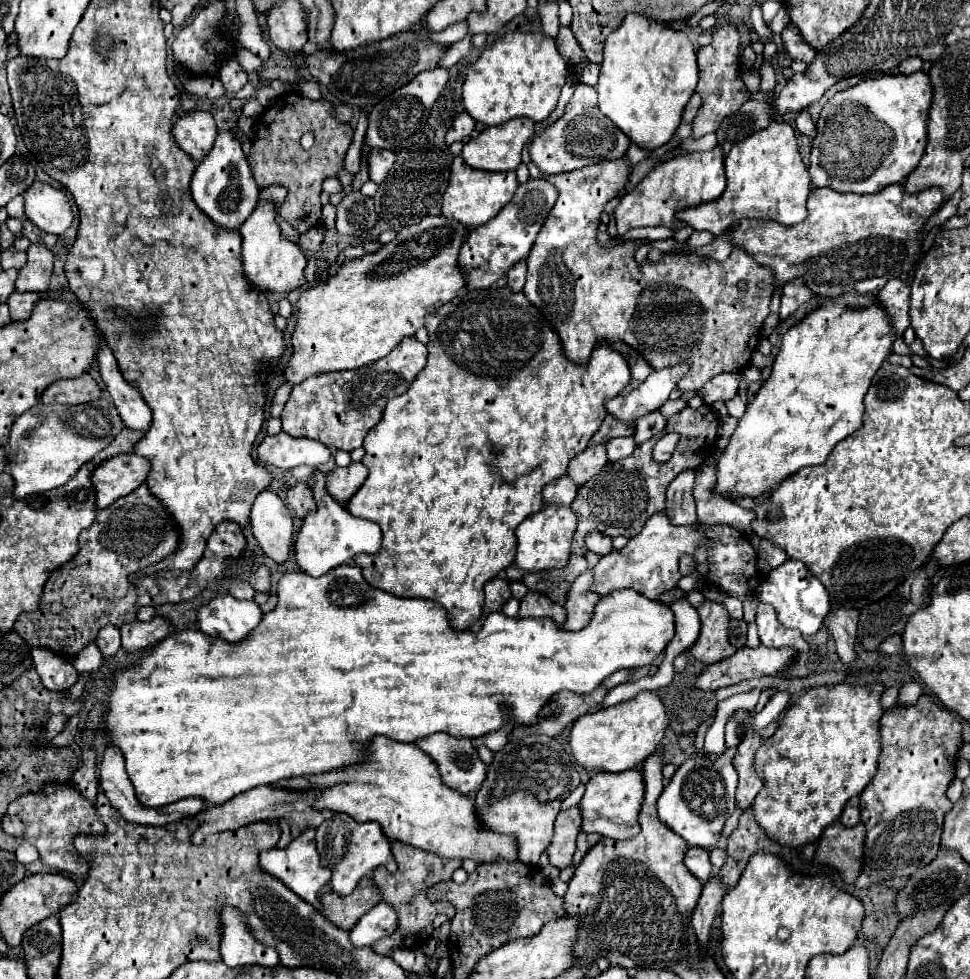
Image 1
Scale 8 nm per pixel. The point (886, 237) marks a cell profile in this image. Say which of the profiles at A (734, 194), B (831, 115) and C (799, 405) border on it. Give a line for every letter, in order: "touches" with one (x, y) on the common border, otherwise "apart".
A: touches (791, 224)
B: touches (856, 193)
C: touches (837, 296)

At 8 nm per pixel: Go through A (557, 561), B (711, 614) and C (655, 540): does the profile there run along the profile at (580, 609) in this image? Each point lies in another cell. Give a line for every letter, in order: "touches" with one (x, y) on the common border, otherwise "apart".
A: apart
B: apart
C: touches (592, 583)

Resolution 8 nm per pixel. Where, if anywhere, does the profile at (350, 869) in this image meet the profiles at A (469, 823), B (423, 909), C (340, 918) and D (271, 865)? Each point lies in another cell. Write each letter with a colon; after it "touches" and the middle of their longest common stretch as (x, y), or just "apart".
A: touches (365, 822)
B: touches (384, 867)
C: touches (352, 891)
D: touches (320, 859)

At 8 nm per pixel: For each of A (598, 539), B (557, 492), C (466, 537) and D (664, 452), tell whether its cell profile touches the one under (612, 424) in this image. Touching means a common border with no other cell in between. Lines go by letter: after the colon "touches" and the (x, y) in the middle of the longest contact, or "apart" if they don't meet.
A: apart
B: apart
C: touches (597, 430)
D: apart

